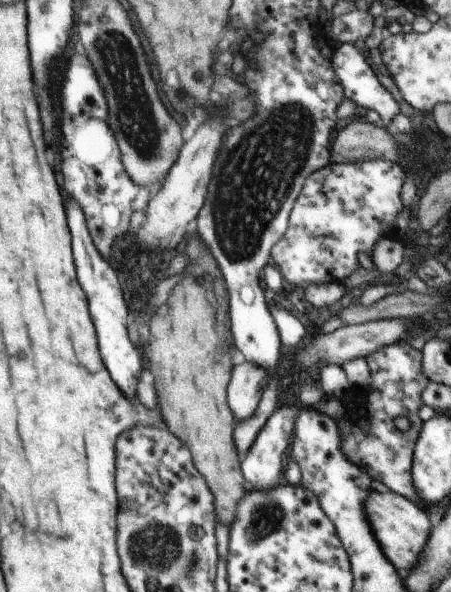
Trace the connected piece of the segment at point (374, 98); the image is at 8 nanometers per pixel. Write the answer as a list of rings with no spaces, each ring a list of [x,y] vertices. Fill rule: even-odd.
[[[340,44],[331,54],[331,64],[335,66],[339,84],[343,86],[343,96],[347,96],[347,100],[352,100],[356,106],[377,112],[381,126],[391,131],[392,126],[390,123],[393,116],[399,113],[399,106],[385,87],[379,83],[379,80],[377,80],[377,77],[375,77],[375,74],[361,55],[358,45],[354,46],[352,44]]]

